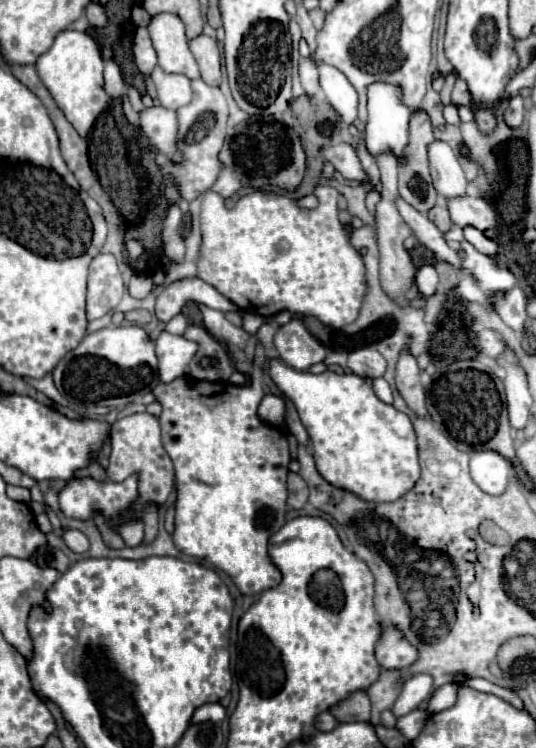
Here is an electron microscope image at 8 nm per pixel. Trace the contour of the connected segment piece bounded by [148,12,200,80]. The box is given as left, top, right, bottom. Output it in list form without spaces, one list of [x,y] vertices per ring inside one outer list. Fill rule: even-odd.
[[[162,12],[152,16],[148,24],[148,32],[152,38],[152,44],[158,54],[158,66],[166,72],[178,72],[186,74],[192,80],[200,78],[198,64],[188,50],[188,40],[184,36],[184,24],[178,16]]]

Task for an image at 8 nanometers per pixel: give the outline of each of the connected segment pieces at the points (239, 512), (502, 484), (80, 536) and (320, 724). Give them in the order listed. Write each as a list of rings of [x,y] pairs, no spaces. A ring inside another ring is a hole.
[[[258,342],[254,354],[253,367],[254,371],[250,377],[250,384],[248,386],[234,386],[230,382],[210,382],[210,380],[196,380],[192,382],[190,378],[186,376],[180,376],[168,384],[158,384],[152,392],[154,396],[158,398],[158,402],[162,404],[162,414],[160,414],[160,426],[162,426],[162,444],[164,444],[164,450],[168,452],[168,456],[172,458],[174,462],[174,468],[176,468],[176,530],[174,530],[174,544],[180,552],[188,554],[188,556],[196,556],[196,558],[206,558],[208,562],[212,562],[212,566],[216,566],[218,570],[224,570],[232,580],[234,584],[240,588],[242,594],[260,594],[268,588],[274,588],[280,584],[282,576],[278,572],[278,568],[270,562],[268,558],[268,538],[278,532],[284,522],[286,522],[286,476],[288,476],[288,464],[290,464],[290,450],[288,450],[288,440],[284,438],[284,434],[280,430],[274,430],[266,424],[262,424],[262,420],[258,420],[256,416],[256,410],[258,410],[258,404],[262,400],[262,396],[265,395],[263,390],[263,372],[264,361],[266,353],[263,346]]]
[[[474,452],[470,458],[470,474],[478,488],[486,494],[500,496],[506,492],[510,478],[514,476],[512,464],[496,452]]]
[[[64,528],[62,540],[72,552],[78,552],[78,554],[82,554],[90,548],[90,540],[86,538],[86,534],[80,530],[74,530],[74,528]]]
[[[322,712],[318,718],[316,718],[316,730],[320,732],[332,732],[336,726],[338,726],[338,720],[330,714],[330,712]]]

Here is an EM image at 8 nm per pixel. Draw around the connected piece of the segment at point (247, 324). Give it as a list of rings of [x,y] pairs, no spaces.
[[[250,312],[246,313],[243,317],[242,327],[246,332],[251,335],[254,335],[260,326],[263,324],[264,318],[259,314],[250,314]]]

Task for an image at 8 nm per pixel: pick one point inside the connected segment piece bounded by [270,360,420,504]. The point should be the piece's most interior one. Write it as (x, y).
(360, 444)

